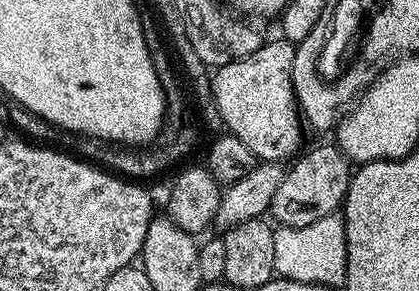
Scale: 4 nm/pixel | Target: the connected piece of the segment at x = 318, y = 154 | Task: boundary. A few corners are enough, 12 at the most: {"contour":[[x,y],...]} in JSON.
{"contour":[[339,145],[291,162],[270,217],[306,227],[343,206],[353,170]]}

